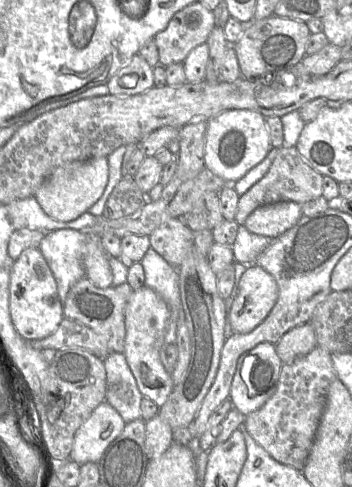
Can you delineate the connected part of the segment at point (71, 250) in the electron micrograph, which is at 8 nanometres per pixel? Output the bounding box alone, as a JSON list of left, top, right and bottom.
[39,229,87,304]

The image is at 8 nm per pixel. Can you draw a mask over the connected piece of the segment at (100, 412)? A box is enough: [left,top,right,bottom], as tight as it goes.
[70,402,125,466]

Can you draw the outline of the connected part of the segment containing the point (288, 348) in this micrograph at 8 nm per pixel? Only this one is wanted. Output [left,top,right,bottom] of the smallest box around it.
[275,322,316,364]

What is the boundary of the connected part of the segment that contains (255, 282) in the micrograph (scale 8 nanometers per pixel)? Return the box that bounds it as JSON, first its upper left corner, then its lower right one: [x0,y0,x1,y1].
[228,264,278,333]

